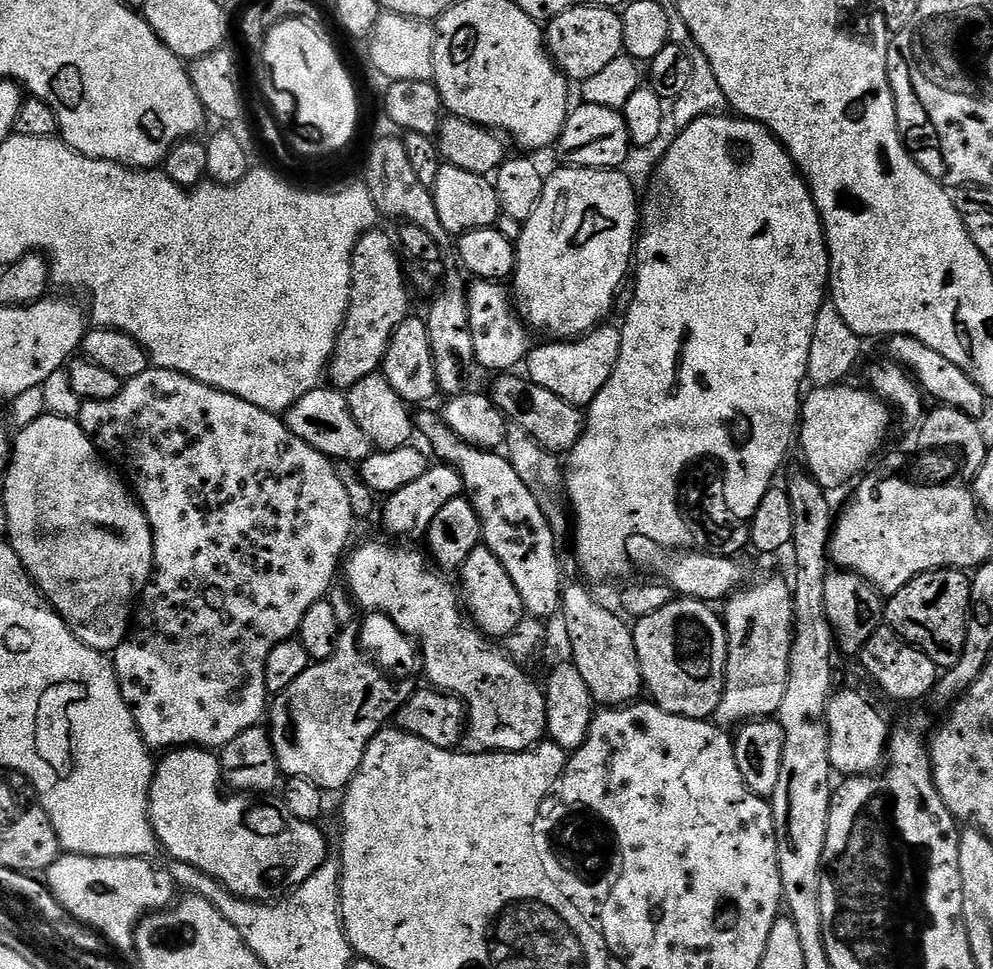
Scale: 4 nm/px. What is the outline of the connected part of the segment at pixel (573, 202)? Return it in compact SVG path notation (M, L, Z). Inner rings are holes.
M567 166L557 167L557 172L553 176L549 175L544 182L542 198L530 214L530 218L523 221L524 229L522 238L515 244L516 246L516 274L514 285L514 300L518 305L519 315L529 329L537 328L540 332L549 332L552 338L577 338L585 333L591 332L593 328L603 325L608 315L612 312L612 307L616 304L616 291L624 284L624 279L629 279L630 269L634 264L634 245L638 239L638 196L636 200L636 188L632 185L632 180L627 176L627 171L613 170L610 168L569 168Z

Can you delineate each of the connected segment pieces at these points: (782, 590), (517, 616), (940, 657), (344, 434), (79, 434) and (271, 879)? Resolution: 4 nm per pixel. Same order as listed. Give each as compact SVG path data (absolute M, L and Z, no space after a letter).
M780 576L750 584L733 592L723 605L724 612L722 608L724 629L728 631L728 657L724 693L714 720L725 730L743 726L749 720L775 717L782 706L782 694L786 694L794 631L792 589L789 581Z
M486 547L476 548L470 558L466 558L463 568L459 569L459 587L462 589L462 604L473 625L489 638L507 638L517 626L525 623L526 613L522 594L518 594L518 586L510 574L506 574L506 566L494 558L494 554Z
M943 568L916 576L906 586L902 586L902 590L898 590L898 594L887 597L884 609L887 627L895 630L907 644L912 644L919 652L925 652L935 662L937 669L953 668L958 662L958 658L962 658L962 650L966 642L971 585L969 573L959 568Z
M331 386L310 390L310 394L294 402L294 406L290 406L287 410L286 423L289 432L336 462L341 462L340 460L359 462L374 451L366 434L362 434L358 422L354 422L354 414L350 414L347 395Z
M45 414L37 418L36 421L30 422L25 429L15 433L12 459L8 462L8 471L3 473L2 476L2 480L4 480L2 498L6 502L6 514L8 515L7 539L18 554L22 566L32 575L32 580L37 588L44 593L44 599L64 619L68 629L83 644L105 654L115 653L117 646L128 637L130 621L134 616L134 605L137 603L140 593L144 591L144 587L148 585L148 581L152 578L152 527L146 518L144 509L140 507L139 500L126 487L125 481L119 475L116 477L115 474L117 475L102 459L101 453L91 437L80 428L75 419Z
M178 748L165 751L161 756L164 757L161 760L159 757L158 763L155 765L152 773L152 789L148 792L148 817L152 819L152 829L156 831L159 847L163 851L165 848L169 852L167 855L171 859L192 864L194 867L202 869L206 874L213 876L224 887L236 893L237 896L243 896L245 900L254 900L257 902L279 901L285 894L299 888L301 884L305 884L324 865L324 861L329 859L330 852L328 852L328 844L324 841L323 834L316 829L317 825L306 820L294 818L290 814L290 810L284 807L279 799L268 800L272 798L264 794L257 796L252 794L228 794L228 797L224 800L225 789L222 787L220 761L215 751L207 748Z

